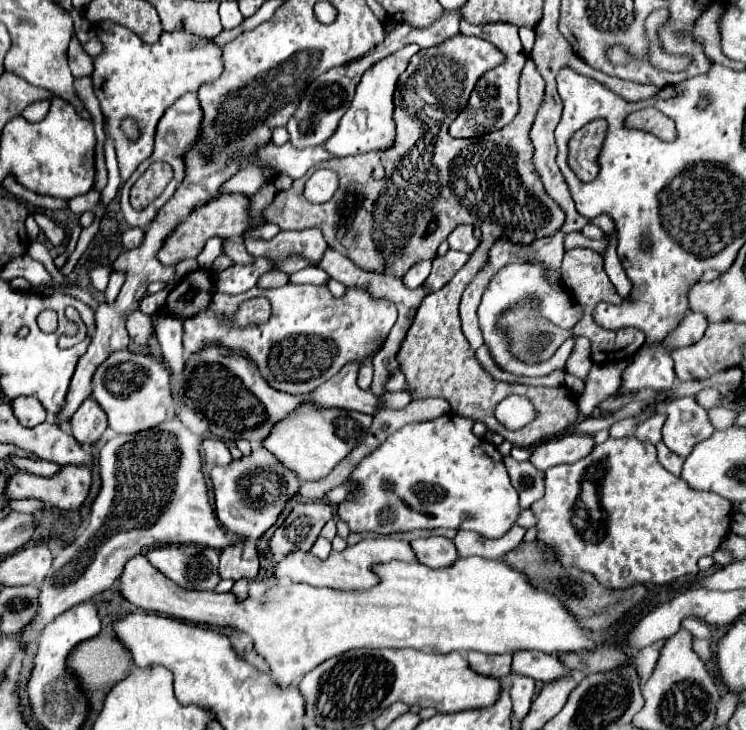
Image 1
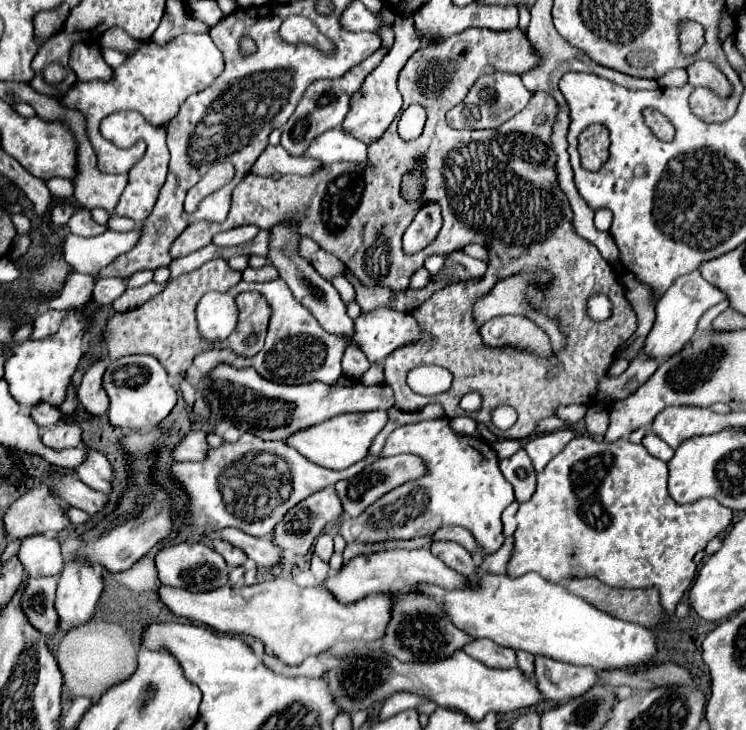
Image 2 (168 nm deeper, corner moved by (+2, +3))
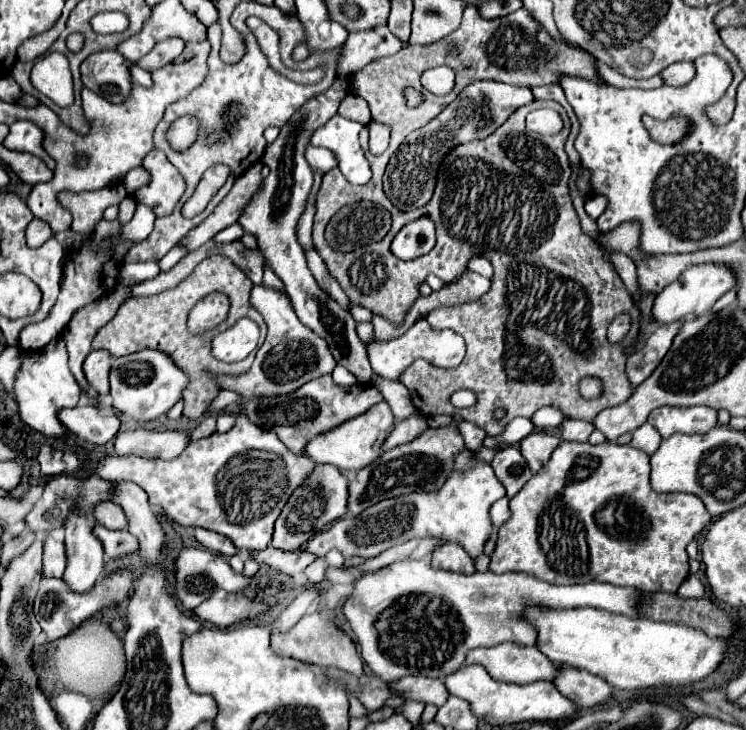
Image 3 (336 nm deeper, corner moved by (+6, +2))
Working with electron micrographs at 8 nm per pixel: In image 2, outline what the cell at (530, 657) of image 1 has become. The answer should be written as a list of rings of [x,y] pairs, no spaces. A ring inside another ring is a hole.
[[[537,656],[535,678],[539,692],[543,692],[547,700],[561,702],[587,692],[597,682],[597,672],[589,666],[573,666],[567,662],[557,662],[553,658]]]

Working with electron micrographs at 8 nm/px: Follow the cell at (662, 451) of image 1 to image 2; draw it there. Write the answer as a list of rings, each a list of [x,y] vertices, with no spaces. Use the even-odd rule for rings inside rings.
[[[647,434],[647,436],[643,438],[641,444],[643,444],[655,458],[659,458],[659,460],[663,460],[663,462],[671,460],[673,454],[675,454],[675,450],[669,448],[657,434]]]

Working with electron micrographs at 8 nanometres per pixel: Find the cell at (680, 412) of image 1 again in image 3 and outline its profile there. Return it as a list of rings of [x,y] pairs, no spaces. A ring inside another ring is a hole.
[[[705,405],[693,407],[657,407],[649,415],[649,423],[661,433],[661,437],[669,437],[673,433],[707,433],[717,425],[717,411]]]

